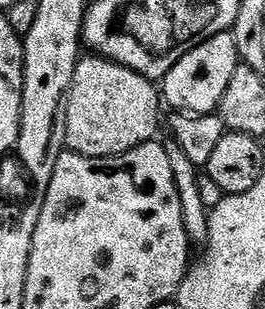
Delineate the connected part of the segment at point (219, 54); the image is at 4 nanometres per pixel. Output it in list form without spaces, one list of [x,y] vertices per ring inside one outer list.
[[[230,30],[217,34],[213,38],[203,40],[193,50],[189,50],[169,70],[169,74],[161,81],[161,100],[168,109],[177,112],[190,112],[192,116],[209,116],[218,109],[221,102],[221,94],[225,94],[229,87],[229,81],[233,79],[233,70],[241,67],[241,61],[237,54],[237,42],[233,42],[233,34]]]

